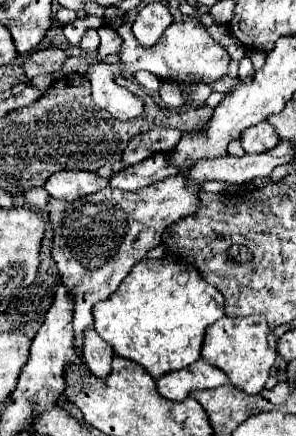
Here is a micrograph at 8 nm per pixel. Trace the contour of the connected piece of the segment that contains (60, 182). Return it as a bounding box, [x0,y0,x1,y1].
[44,170,108,198]

